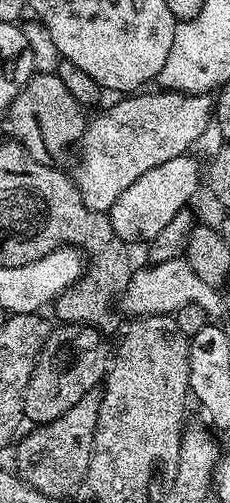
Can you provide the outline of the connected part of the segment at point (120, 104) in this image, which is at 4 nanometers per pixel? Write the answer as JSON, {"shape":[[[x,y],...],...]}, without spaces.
{"shape":[[[150,91],[123,96],[95,121],[93,118],[76,146],[76,184],[84,203],[97,212],[109,211],[116,199],[145,172],[176,156],[189,154],[198,136],[209,125],[211,128],[214,101],[209,96],[177,91],[146,92]]]}

